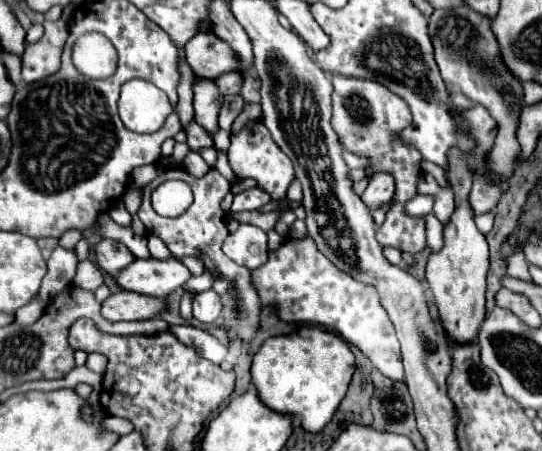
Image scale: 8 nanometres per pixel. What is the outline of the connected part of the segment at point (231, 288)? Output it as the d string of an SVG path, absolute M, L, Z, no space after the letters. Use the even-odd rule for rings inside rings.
M171 168L171 170L165 170L161 178L153 180L151 184L147 184L143 188L143 204L141 204L137 214L139 214L141 222L145 224L147 232L159 236L167 244L167 248L173 252L173 256L177 260L181 260L183 256L197 256L197 258L203 260L207 270L213 270L213 274L217 274L217 282L213 282L213 290L219 294L221 304L223 304L223 310L221 310L223 328L225 328L227 336L233 336L233 338L237 338L241 342L251 342L255 338L255 334L257 334L257 328L259 328L261 300L259 300L259 294L257 294L257 290L255 290L255 286L251 282L251 270L243 268L243 266L237 266L221 250L221 244L229 234L227 226L225 226L225 212L221 210L221 200L225 198L227 192L229 192L229 182L215 168L203 178L189 176L181 168ZM179 176L183 176L183 180L191 186L195 200L185 210L185 214L181 214L177 218L163 218L163 216L155 214L155 210L151 208L151 192L161 182L171 180L171 178L179 178Z

